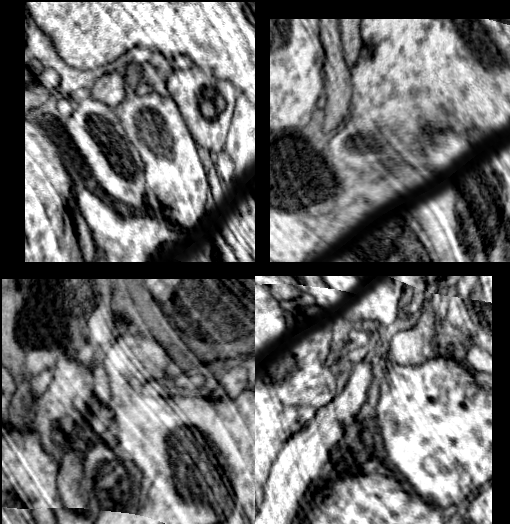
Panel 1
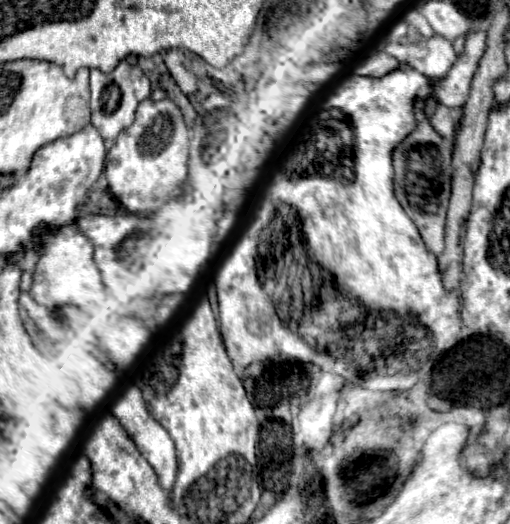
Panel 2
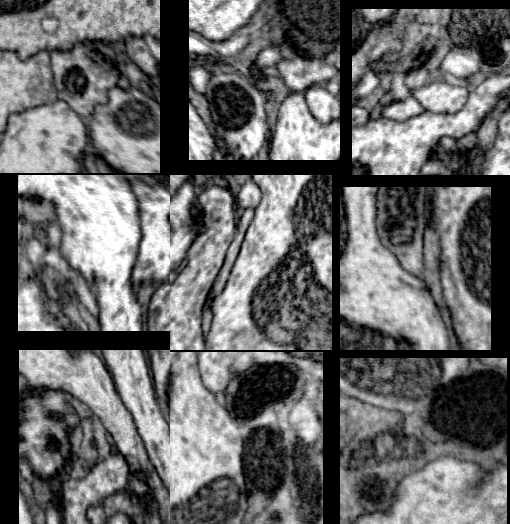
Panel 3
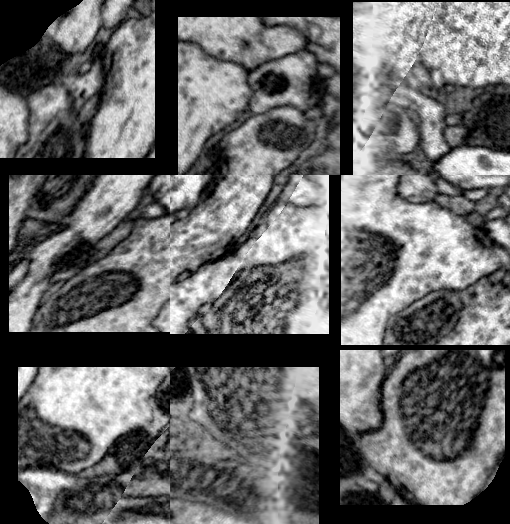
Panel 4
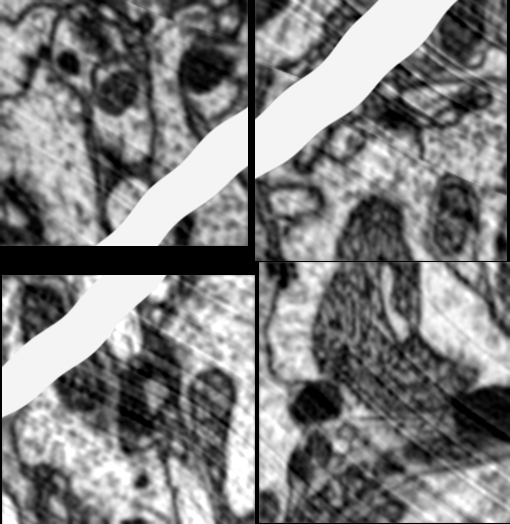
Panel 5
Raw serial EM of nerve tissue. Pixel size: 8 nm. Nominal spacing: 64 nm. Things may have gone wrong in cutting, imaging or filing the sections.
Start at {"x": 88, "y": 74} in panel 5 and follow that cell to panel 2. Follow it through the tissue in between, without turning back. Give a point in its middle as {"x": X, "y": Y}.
{"x": 114, "y": 101}

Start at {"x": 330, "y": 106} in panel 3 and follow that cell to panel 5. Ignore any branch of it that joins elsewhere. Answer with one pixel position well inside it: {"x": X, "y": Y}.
{"x": 343, "y": 143}

